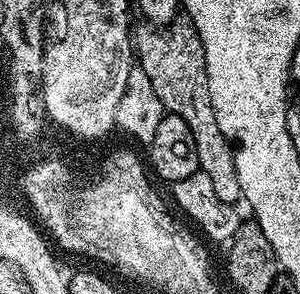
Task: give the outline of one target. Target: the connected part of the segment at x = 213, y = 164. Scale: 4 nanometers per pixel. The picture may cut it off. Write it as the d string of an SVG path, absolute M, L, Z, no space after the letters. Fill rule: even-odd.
M176 20L170 26L160 27L143 24L140 30L138 27L134 31L133 46L137 51L138 69L149 76L153 92L157 92L157 100L161 100L164 111L181 116L181 120L189 124L189 132L193 132L193 140L197 143L199 169L205 172L205 176L209 176L209 181L213 183L213 192L217 192L220 200L238 203L243 193L241 180L237 180L235 152L233 144L223 135L217 124L213 100L209 96L209 76L201 36L197 36L187 20Z

